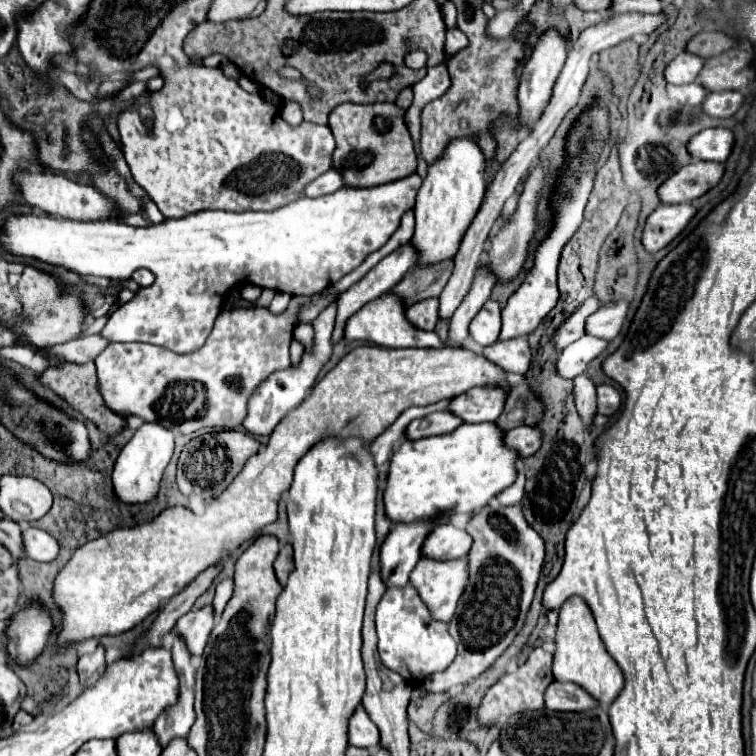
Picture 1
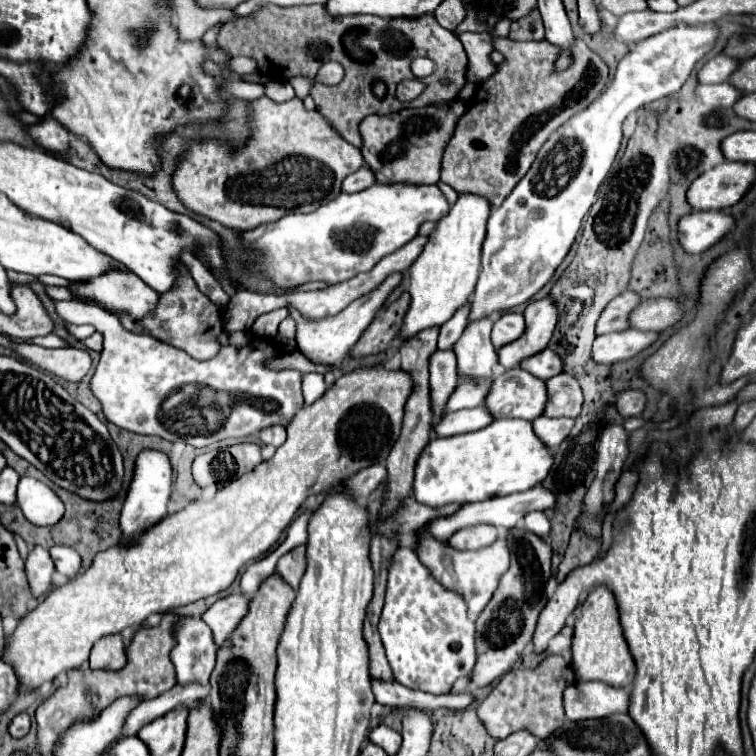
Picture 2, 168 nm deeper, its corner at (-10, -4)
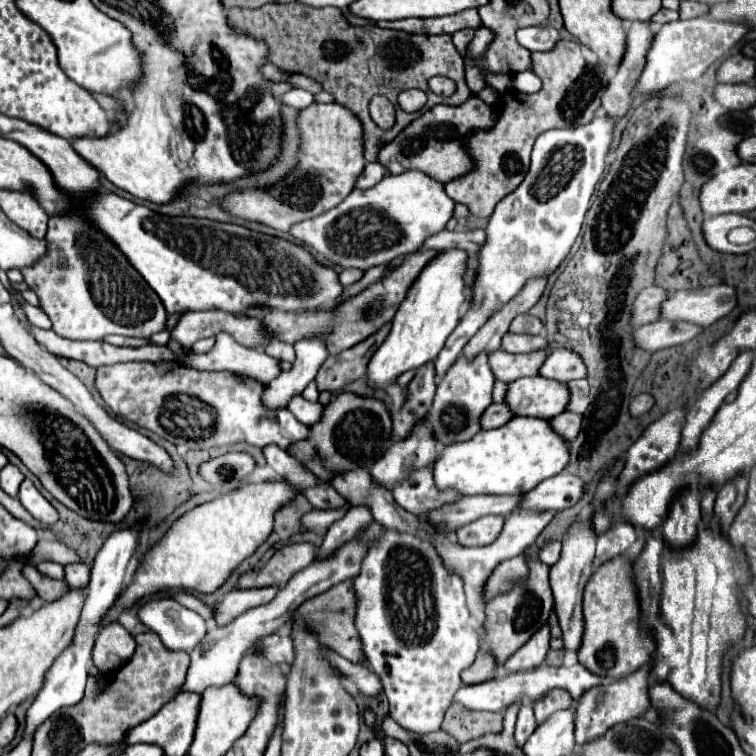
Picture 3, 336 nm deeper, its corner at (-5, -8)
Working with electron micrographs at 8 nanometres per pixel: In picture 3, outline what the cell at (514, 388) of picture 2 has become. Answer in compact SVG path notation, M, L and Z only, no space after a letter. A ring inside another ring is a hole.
M543 376L519 378L509 384L505 402L517 416L537 416L551 420L567 410L569 388L565 382L547 380ZM561 388L563 388L563 408L561 408Z

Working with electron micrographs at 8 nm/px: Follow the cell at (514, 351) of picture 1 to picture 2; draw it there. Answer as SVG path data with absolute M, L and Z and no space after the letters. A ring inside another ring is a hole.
M542 350L542 352L534 354L532 358L526 358L526 362L520 362L518 366L524 368L526 372L534 374L536 378L544 378L544 380L562 372L562 362L560 362L558 354L554 354L552 350Z

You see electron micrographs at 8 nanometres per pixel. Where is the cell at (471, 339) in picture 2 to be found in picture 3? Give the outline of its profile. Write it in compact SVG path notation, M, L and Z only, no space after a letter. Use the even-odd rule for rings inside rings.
M479 354L473 362L469 362L467 358L461 356L449 368L449 372L437 384L433 408L429 410L429 414L425 418L425 422L429 422L429 428L433 430L433 434L437 434L437 442L441 442L441 444L465 442L481 430L481 422L479 422L481 414L493 402L493 398L491 398L493 384L495 384L495 378L489 368L487 354Z

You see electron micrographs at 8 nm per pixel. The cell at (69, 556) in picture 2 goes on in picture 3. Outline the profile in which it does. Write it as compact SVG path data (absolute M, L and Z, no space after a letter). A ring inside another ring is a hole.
M69 564L65 566L65 580L73 590L83 590L89 584L89 572L87 564Z

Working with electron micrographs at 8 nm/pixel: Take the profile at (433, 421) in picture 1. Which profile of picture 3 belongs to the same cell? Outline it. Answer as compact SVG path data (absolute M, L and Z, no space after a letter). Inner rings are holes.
M491 404L481 416L481 424L483 424L483 430L491 430L507 424L511 418L513 418L513 412L507 404Z

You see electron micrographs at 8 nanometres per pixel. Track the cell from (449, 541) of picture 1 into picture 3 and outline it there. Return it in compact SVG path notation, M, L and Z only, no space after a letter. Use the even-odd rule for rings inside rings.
M485 516L479 518L477 522L465 524L457 530L457 540L463 546L485 546L491 544L499 532L503 530L503 516Z

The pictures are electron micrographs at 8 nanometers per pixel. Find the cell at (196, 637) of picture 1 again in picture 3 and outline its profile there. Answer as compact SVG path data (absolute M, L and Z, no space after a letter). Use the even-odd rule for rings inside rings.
M269 586L269 588L249 588L249 590L231 590L229 594L225 594L225 598L221 602L215 604L215 622L219 626L229 624L231 620L235 620L239 614L243 614L245 610L263 606L267 602L271 602L277 592L281 588L279 586Z

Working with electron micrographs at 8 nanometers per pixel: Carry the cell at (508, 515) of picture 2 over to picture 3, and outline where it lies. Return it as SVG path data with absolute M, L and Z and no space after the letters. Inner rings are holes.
M557 474L523 494L523 504L515 510L563 510L575 506L585 494L585 482L573 474Z

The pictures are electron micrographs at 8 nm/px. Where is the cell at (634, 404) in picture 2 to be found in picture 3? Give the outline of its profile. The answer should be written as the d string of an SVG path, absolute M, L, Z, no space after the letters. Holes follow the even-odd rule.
M639 394L639 396L635 396L631 406L629 406L631 416L641 416L641 414L649 412L653 408L653 404L655 404L655 400L653 400L651 394Z

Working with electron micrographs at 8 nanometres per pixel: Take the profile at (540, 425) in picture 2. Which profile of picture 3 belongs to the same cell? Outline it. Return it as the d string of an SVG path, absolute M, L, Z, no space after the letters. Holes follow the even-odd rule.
M563 412L551 420L553 430L557 430L569 442L577 438L581 430L581 422L583 422L583 414L575 414L575 412Z

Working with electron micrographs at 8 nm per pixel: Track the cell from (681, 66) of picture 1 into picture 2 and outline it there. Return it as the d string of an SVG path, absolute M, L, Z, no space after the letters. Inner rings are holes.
M718 54L714 58L710 58L700 70L698 70L698 84L718 84L718 82L726 82L730 78L730 74L736 70L738 60L728 58L724 54Z

